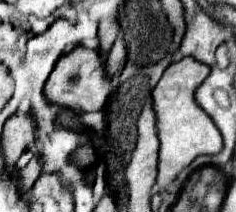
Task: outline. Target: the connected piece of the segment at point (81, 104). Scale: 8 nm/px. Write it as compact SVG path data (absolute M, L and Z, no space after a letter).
M77 46L57 60L51 76L47 78L43 94L47 96L49 102L53 102L57 106L65 106L65 108L73 110L75 114L83 114L83 112L101 110L107 102L111 88L113 88L113 84L111 84L111 80L105 78L105 66L103 66L103 58L99 56L99 52Z

